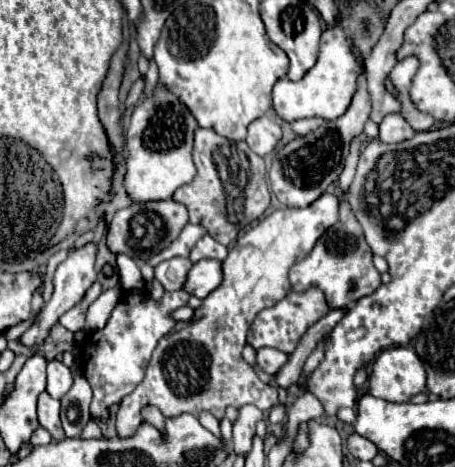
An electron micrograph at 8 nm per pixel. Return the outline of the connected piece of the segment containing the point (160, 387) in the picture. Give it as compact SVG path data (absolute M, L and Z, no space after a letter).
M325 192L307 208L273 210L237 238L237 244L223 260L223 282L203 300L191 322L179 322L161 338L143 382L121 400L117 412L117 432L121 438L133 434L143 422L141 408L147 404L157 406L165 416L183 412L197 416L201 410L209 410L219 420L225 416L227 406L253 404L265 412L279 404L277 388L259 380L253 366L241 358L241 350L253 318L289 294L289 268L305 258L319 236L337 222L337 210L339 200Z

